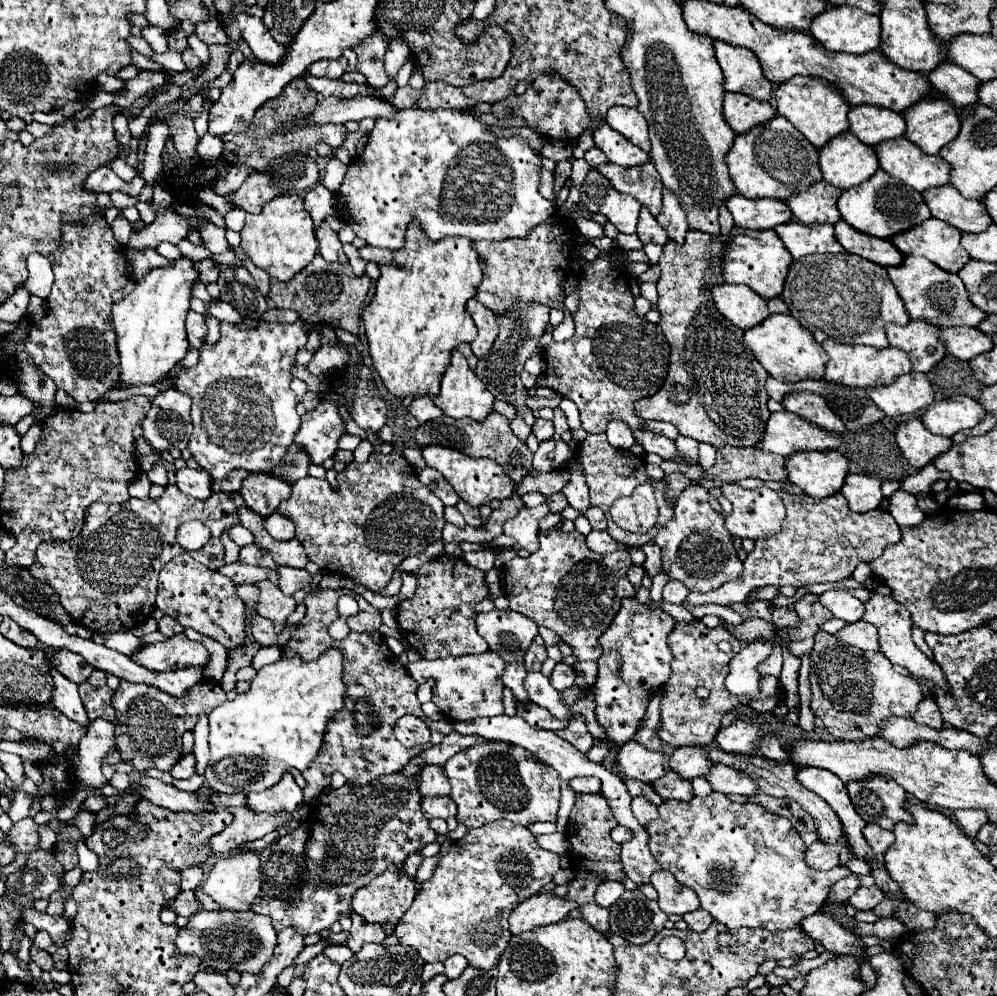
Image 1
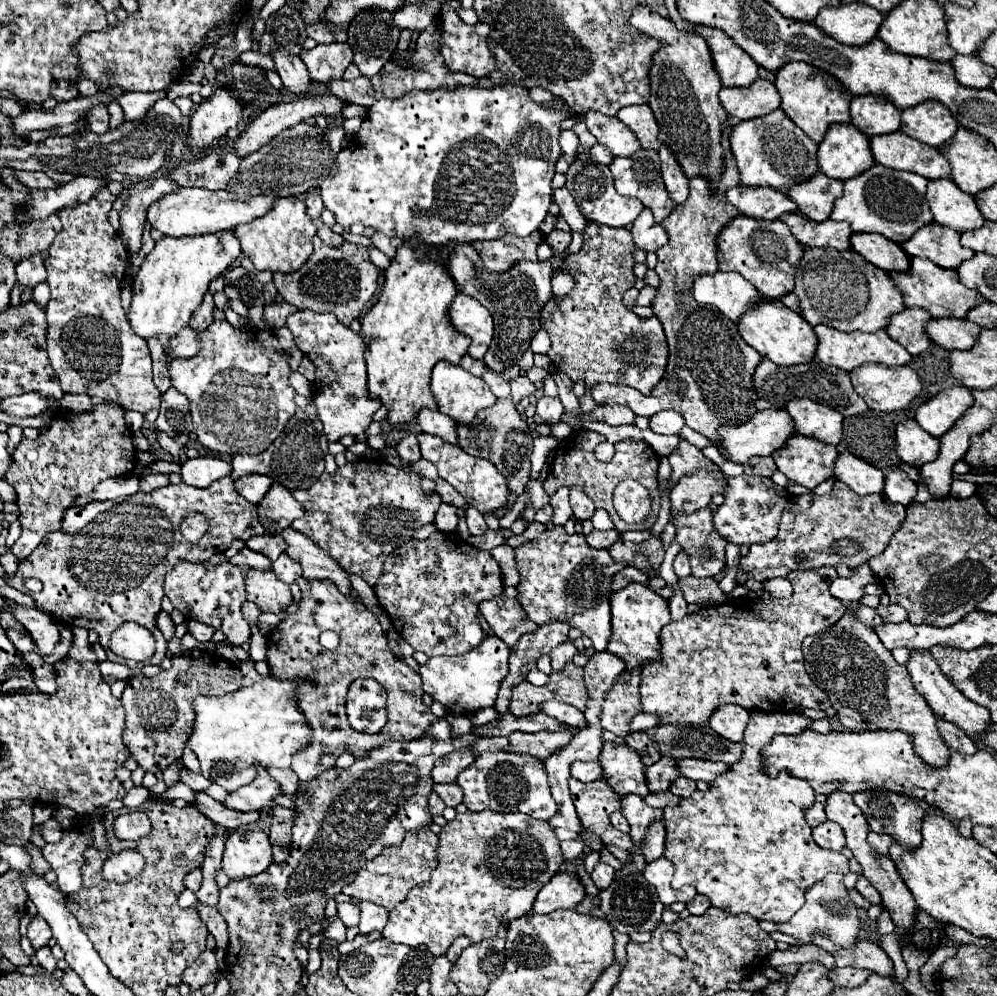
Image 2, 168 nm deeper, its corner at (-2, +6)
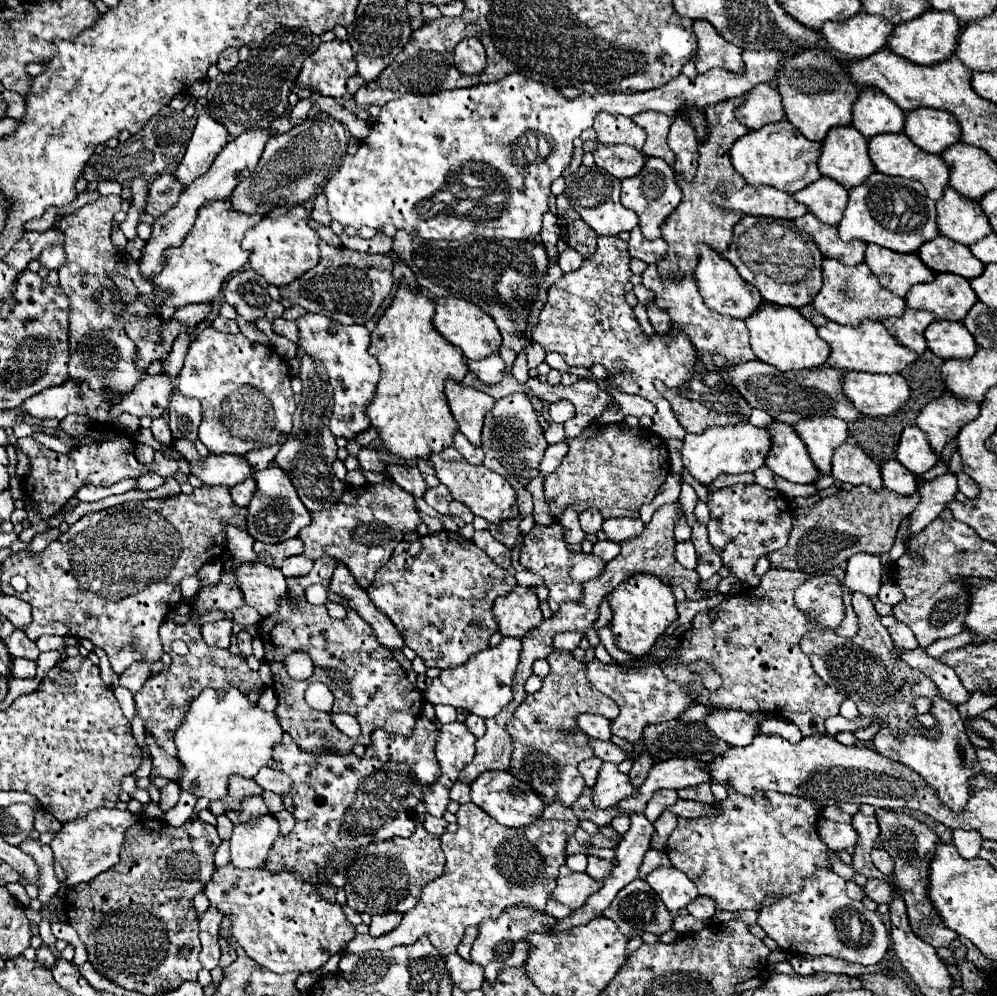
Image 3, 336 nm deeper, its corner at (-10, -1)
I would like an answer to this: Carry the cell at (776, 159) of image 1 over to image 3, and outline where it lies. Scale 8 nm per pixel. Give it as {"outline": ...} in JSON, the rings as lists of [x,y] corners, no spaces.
{"outline":[[[787,120],[767,124],[759,130],[751,130],[743,138],[739,138],[729,156],[735,170],[745,178],[747,184],[753,186],[775,186],[787,194],[799,192],[803,186],[815,182],[821,172],[817,168],[817,158],[821,152],[821,142],[807,140],[793,124]]]}

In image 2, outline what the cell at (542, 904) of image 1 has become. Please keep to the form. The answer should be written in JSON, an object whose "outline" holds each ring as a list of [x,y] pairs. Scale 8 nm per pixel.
{"outline":[[[563,871],[551,877],[551,881],[539,891],[531,913],[543,915],[543,913],[553,913],[557,909],[575,909],[583,901],[583,897],[585,889],[581,881]]]}

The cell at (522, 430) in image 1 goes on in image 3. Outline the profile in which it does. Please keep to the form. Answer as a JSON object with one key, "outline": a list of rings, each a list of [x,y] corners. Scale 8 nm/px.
{"outline":[[[521,352],[521,354],[517,356],[517,360],[513,362],[511,372],[513,372],[513,376],[515,376],[519,382],[525,382],[525,380],[529,378],[529,368],[527,368],[527,356],[525,356],[525,352]]]}

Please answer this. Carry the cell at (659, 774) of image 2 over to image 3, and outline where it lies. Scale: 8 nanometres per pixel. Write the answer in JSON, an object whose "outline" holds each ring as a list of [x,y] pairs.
{"outline":[[[659,790],[659,792],[655,792],[653,798],[647,802],[647,808],[645,808],[647,820],[649,820],[649,822],[655,822],[655,820],[659,818],[659,814],[661,814],[665,808],[673,806],[677,800],[679,800],[679,796],[677,796],[675,790]]]}

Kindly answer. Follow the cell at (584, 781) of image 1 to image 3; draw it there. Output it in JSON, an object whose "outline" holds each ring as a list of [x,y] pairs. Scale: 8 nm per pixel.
{"outline":[[[589,758],[589,760],[583,760],[579,764],[579,772],[585,778],[585,782],[587,782],[589,788],[591,788],[591,784],[595,784],[595,776],[599,774],[601,764],[603,764],[603,760],[599,760],[599,758]]]}

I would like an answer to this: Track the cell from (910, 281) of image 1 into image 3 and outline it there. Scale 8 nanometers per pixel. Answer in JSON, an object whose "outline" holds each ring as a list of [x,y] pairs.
{"outline":[[[937,274],[929,284],[915,284],[907,294],[911,308],[923,308],[935,312],[939,320],[961,322],[971,304],[977,302],[969,280],[955,274]]]}

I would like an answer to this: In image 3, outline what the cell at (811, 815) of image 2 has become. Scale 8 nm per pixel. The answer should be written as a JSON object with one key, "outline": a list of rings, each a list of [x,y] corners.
{"outline":[[[827,806],[823,810],[823,818],[825,820],[833,820],[833,822],[847,822],[847,824],[851,824],[851,820],[853,820],[853,816],[843,812],[839,806]]]}

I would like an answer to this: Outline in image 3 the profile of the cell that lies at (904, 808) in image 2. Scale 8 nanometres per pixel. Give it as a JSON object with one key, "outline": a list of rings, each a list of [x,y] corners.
{"outline":[[[877,810],[877,820],[885,850],[895,862],[895,884],[901,888],[901,898],[907,904],[907,918],[911,930],[933,948],[951,948],[953,942],[959,940],[959,936],[947,928],[947,924],[941,920],[939,912],[929,900],[929,864],[935,856],[935,846],[939,842],[937,834],[923,822],[905,814],[895,814],[893,810]]]}

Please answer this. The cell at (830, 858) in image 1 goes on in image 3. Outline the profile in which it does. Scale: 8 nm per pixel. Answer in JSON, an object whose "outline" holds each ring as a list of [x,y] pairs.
{"outline":[[[819,820],[817,828],[819,828],[821,840],[835,852],[841,848],[855,846],[855,842],[857,842],[857,832],[849,824],[835,824],[835,822],[827,822],[827,820]]]}

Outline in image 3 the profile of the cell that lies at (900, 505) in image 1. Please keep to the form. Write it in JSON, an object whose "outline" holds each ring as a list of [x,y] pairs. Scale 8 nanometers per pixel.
{"outline":[[[887,460],[881,464],[881,478],[883,478],[883,486],[887,486],[889,490],[909,496],[915,492],[917,488],[917,480],[915,476],[903,468],[899,464],[899,460]]]}

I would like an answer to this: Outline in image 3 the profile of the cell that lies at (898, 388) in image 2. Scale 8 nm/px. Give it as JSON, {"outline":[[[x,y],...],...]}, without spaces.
{"outline":[[[845,372],[843,392],[853,406],[867,416],[893,414],[911,396],[911,390],[901,374]]]}

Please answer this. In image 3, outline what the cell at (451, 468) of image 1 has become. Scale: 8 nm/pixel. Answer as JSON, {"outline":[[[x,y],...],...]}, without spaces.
{"outline":[[[445,448],[443,452],[431,456],[431,464],[433,464],[435,474],[441,480],[441,484],[445,484],[449,488],[453,500],[465,504],[475,516],[481,516],[481,518],[485,518],[491,524],[499,524],[503,520],[509,520],[509,518],[517,516],[515,490],[497,472],[491,472],[485,466],[467,464],[455,448]]]}

